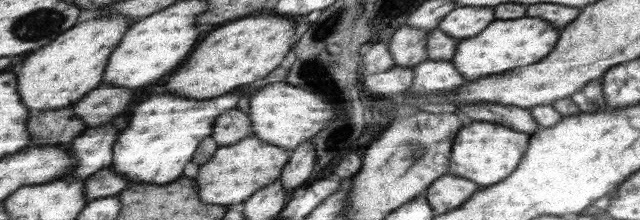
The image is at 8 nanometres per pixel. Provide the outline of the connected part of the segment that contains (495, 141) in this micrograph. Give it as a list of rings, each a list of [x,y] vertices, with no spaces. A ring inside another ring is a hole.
[[[474,121],[460,129],[460,135],[456,135],[456,141],[452,145],[452,175],[464,175],[464,179],[471,179],[482,188],[490,187],[504,181],[520,163],[526,147],[528,147],[526,133],[512,131],[508,127],[494,123],[480,123]]]

